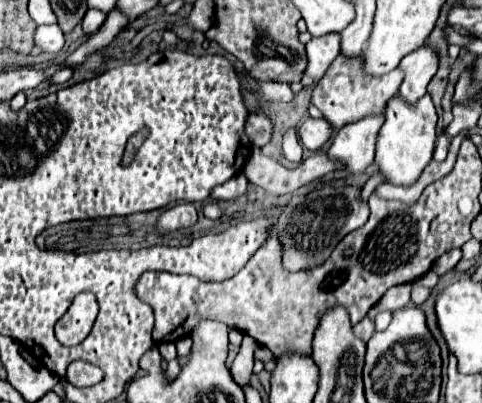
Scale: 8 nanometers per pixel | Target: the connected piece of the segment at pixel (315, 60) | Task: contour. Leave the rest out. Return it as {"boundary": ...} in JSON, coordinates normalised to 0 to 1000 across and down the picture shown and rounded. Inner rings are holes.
{"boundary":[[[678,84],[670,94],[649,94],[637,109],[637,144],[641,144],[641,164],[633,174],[637,189],[645,189],[654,203],[662,203],[678,169],[687,164],[687,154],[703,139],[703,89],[699,84]]]}

